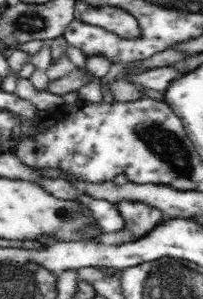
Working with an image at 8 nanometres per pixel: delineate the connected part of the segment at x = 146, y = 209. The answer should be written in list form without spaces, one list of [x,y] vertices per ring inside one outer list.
[[[122,201],[115,205],[125,218],[125,227],[120,232],[112,234],[116,245],[134,242],[145,237],[165,217],[161,210],[142,202]]]

